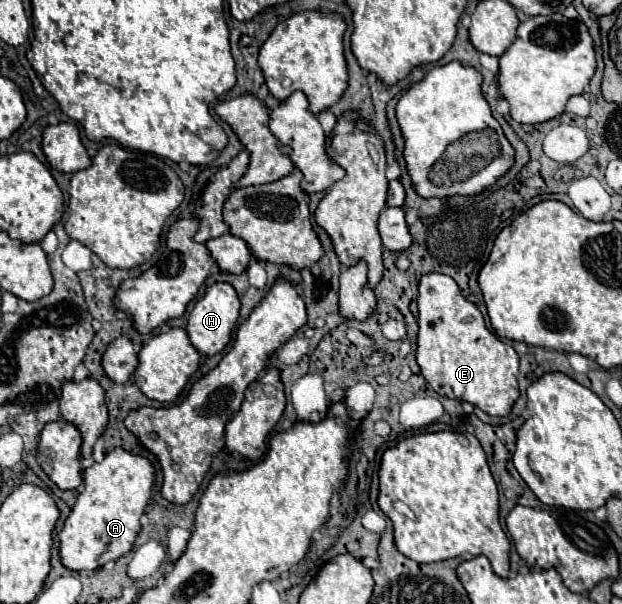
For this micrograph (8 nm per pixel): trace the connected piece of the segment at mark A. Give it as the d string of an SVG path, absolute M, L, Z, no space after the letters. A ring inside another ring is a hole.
M114 449L106 453L100 463L82 471L84 489L58 531L60 541L60 561L66 569L82 573L96 571L108 561L120 559L134 547L136 535L140 531L140 517L144 515L146 503L152 495L154 471L146 457L136 457L124 449Z

